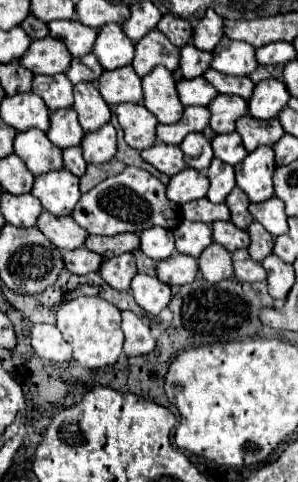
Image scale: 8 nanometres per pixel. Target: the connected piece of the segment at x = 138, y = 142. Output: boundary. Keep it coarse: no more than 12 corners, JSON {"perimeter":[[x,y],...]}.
{"perimeter":[[118,104],[130,148],[156,144],[158,120],[144,104]]}

